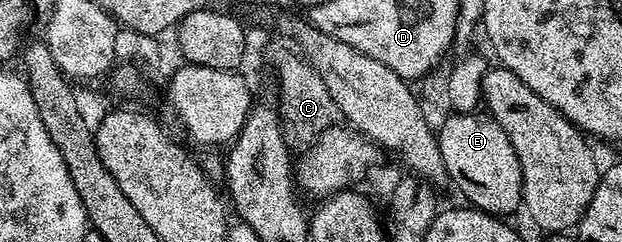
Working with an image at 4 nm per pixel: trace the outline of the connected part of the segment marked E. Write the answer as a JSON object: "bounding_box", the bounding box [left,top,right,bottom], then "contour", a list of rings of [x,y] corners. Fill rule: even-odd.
{"bounding_box":[438,111,523,215],"contour":[[[479,111],[452,112],[452,117],[444,119],[443,130],[438,130],[441,159],[445,163],[450,184],[455,184],[471,200],[468,202],[484,213],[507,215],[503,213],[520,212],[523,181],[517,152],[494,118],[490,115],[482,117],[481,114]]]}

